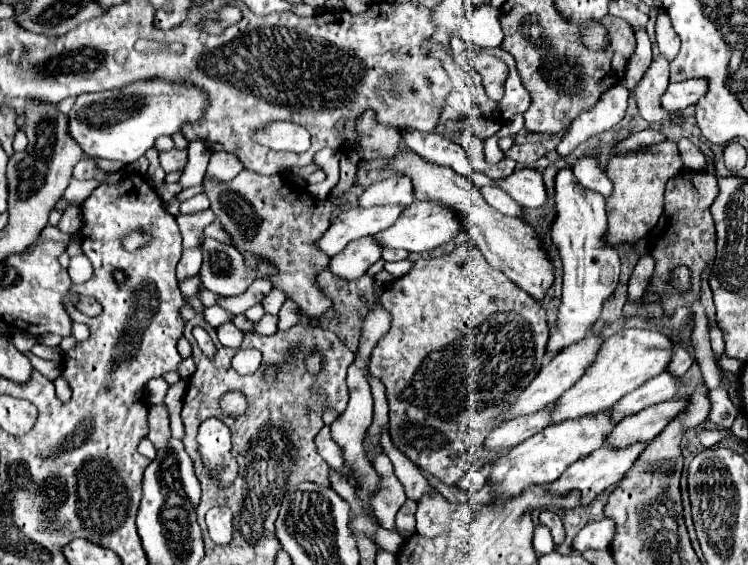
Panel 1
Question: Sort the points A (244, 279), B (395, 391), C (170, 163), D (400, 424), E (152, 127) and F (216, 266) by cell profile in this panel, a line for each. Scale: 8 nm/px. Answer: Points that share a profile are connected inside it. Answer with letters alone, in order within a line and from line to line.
A F
B D
C
E

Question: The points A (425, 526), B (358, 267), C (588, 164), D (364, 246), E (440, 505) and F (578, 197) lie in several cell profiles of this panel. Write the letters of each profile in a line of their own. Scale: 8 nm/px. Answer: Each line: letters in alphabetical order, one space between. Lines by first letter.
A E
B D
C
F

